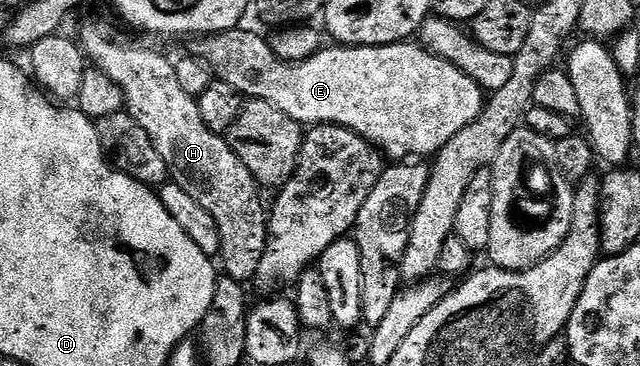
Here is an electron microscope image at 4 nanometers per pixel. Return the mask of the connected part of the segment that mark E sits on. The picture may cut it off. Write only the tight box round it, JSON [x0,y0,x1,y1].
[192,31,484,162]

